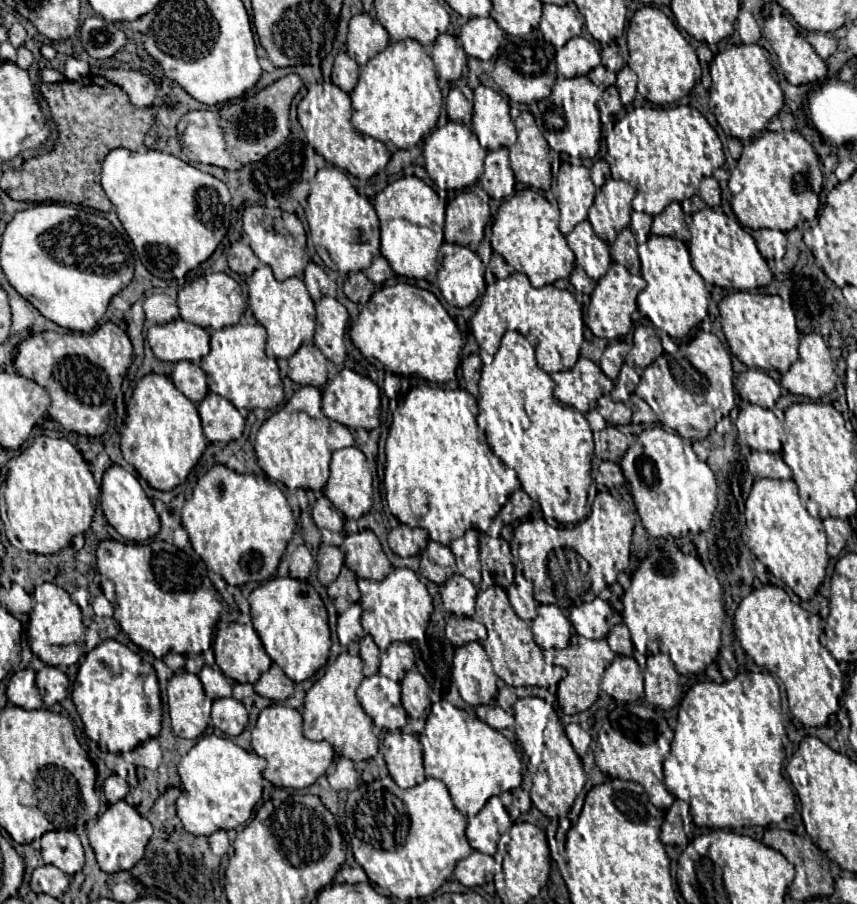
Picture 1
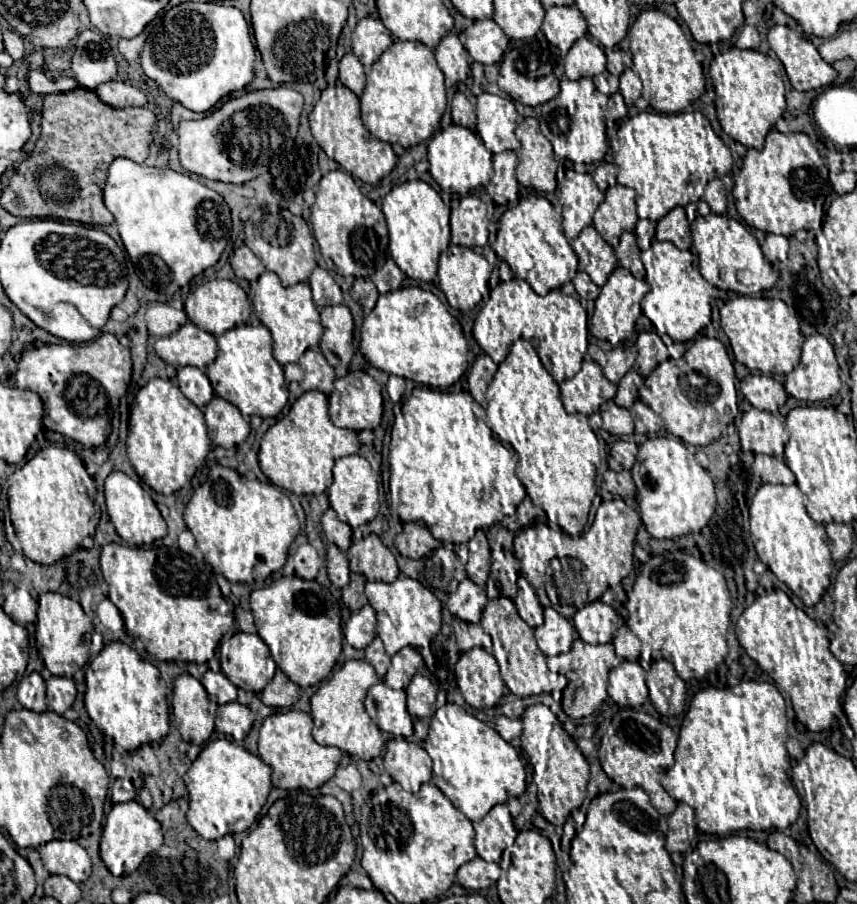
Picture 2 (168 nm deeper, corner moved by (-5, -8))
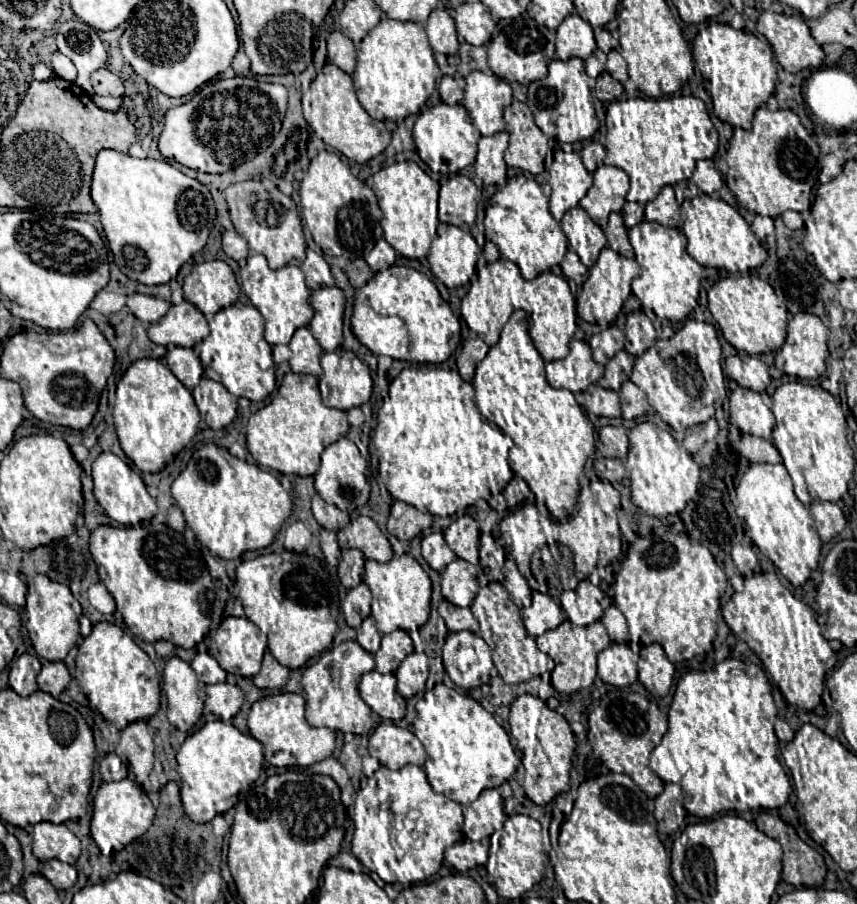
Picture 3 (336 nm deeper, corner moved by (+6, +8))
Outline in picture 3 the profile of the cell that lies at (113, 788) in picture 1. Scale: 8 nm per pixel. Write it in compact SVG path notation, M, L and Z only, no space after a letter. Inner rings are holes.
M108 754L100 762L100 774L102 774L104 782L116 782L116 780L124 780L126 778L128 768L122 764L122 760L116 754Z

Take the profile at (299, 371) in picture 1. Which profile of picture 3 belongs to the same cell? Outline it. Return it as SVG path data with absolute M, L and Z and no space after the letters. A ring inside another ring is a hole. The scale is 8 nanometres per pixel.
M298 328L294 332L290 340L290 350L292 350L292 358L290 358L292 372L312 374L316 378L322 376L322 366L320 366L322 348L308 328Z

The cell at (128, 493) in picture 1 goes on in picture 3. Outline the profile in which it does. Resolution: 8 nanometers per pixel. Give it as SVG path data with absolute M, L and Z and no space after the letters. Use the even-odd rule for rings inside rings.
M102 452L94 460L92 478L94 478L94 496L112 520L116 520L124 526L134 526L138 522L150 520L156 514L156 502L148 494L142 478L126 462L122 462L118 456L114 456L112 452Z

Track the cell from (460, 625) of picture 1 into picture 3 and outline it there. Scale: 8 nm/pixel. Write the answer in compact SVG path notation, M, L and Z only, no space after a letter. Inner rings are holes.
M442 600L440 608L438 608L440 616L444 618L446 626L450 632L460 632L460 630L469 630L470 632L480 632L479 624L477 620L474 620L474 616L469 607L461 608Z

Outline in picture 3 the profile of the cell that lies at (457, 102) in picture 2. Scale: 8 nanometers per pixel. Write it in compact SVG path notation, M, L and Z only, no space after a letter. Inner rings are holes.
M442 76L440 86L438 86L438 92L442 96L442 102L446 102L450 106L460 104L462 98L464 98L464 90L456 84L456 80L452 76Z

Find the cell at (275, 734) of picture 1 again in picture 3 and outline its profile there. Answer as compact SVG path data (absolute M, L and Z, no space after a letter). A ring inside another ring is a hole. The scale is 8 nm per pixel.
M272 694L252 704L248 716L250 734L264 744L264 760L276 768L292 768L292 766L310 766L316 764L334 752L336 734L330 728L312 728L302 712L302 696L300 694Z

